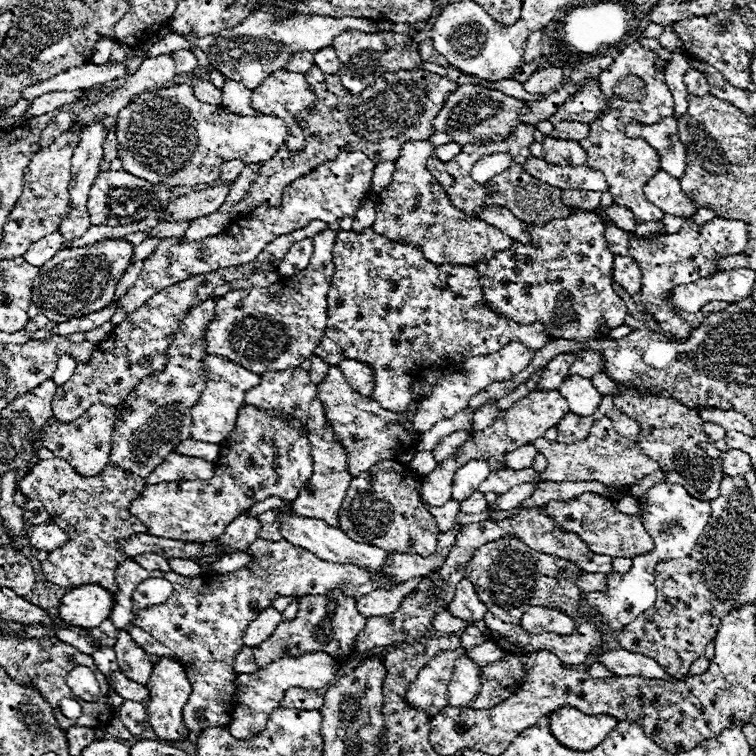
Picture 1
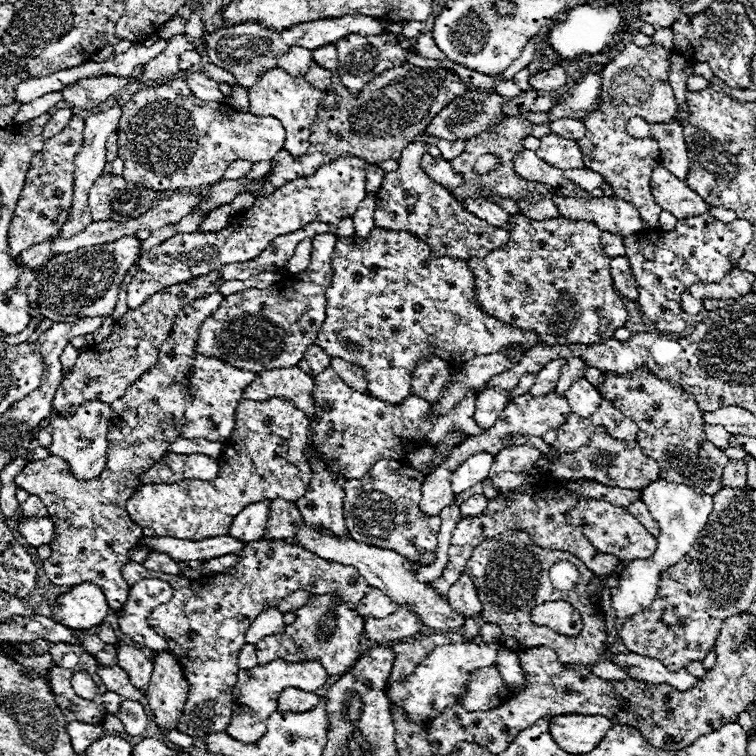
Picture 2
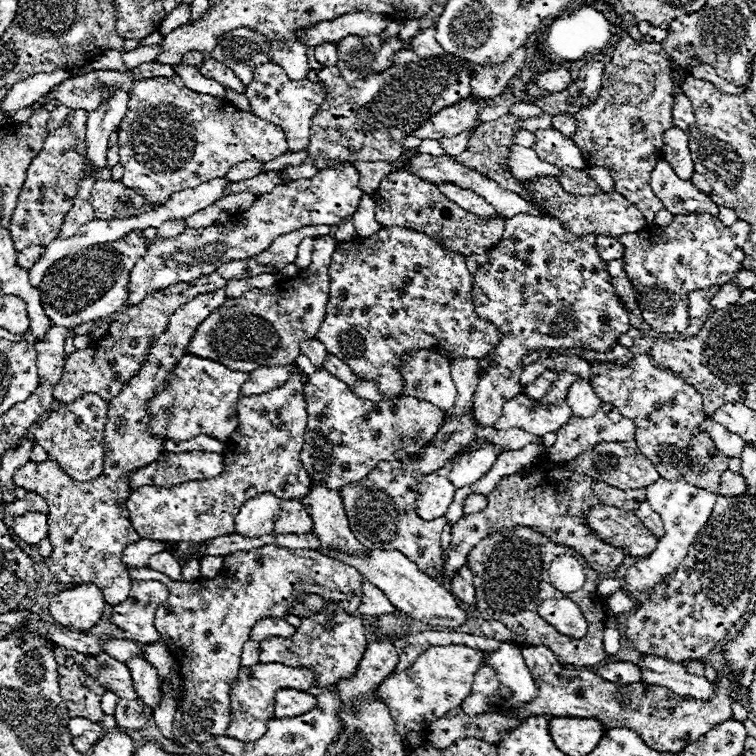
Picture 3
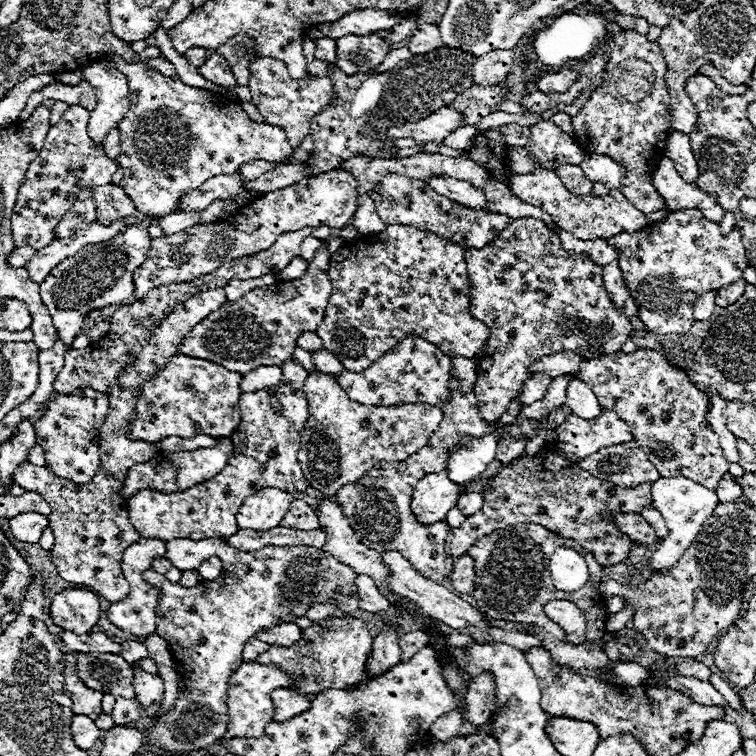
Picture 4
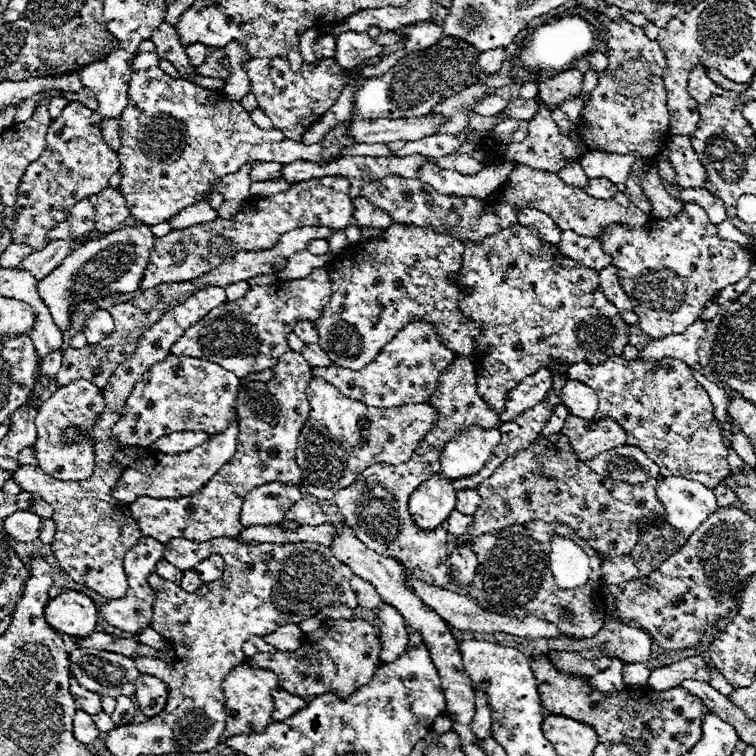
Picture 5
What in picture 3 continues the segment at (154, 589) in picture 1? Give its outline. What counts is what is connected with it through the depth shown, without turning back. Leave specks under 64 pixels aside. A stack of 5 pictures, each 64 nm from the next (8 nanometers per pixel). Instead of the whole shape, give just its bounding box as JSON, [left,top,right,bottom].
[112,580,168,644]

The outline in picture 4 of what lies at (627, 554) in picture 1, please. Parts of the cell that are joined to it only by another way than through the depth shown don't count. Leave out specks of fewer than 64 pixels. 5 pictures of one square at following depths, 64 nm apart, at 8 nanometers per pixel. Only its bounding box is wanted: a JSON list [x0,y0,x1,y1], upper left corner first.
[614,514,656,544]

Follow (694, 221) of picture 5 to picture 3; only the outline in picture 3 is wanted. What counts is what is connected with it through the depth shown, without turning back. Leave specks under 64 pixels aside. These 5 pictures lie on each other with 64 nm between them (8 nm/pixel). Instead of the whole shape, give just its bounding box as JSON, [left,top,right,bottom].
[618,214,750,334]

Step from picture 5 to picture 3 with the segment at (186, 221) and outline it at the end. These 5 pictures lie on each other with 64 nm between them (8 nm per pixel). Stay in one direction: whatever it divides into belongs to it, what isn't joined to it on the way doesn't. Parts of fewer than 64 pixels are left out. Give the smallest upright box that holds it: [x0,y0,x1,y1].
[158,220,186,238]

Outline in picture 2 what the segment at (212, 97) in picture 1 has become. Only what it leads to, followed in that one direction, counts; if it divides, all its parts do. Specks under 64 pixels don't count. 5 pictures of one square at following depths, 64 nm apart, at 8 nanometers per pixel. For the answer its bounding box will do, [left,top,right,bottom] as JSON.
[186,72,224,100]

